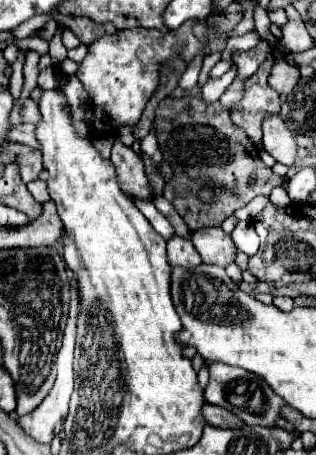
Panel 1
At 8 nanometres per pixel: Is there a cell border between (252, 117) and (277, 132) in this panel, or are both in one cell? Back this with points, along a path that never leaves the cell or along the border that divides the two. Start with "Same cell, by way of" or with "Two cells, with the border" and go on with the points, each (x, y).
Two cells, with the border (260, 147), (261, 141), (263, 140), (262, 122), (265, 120), (265, 117), (268, 117), (269, 115), (279, 115)

